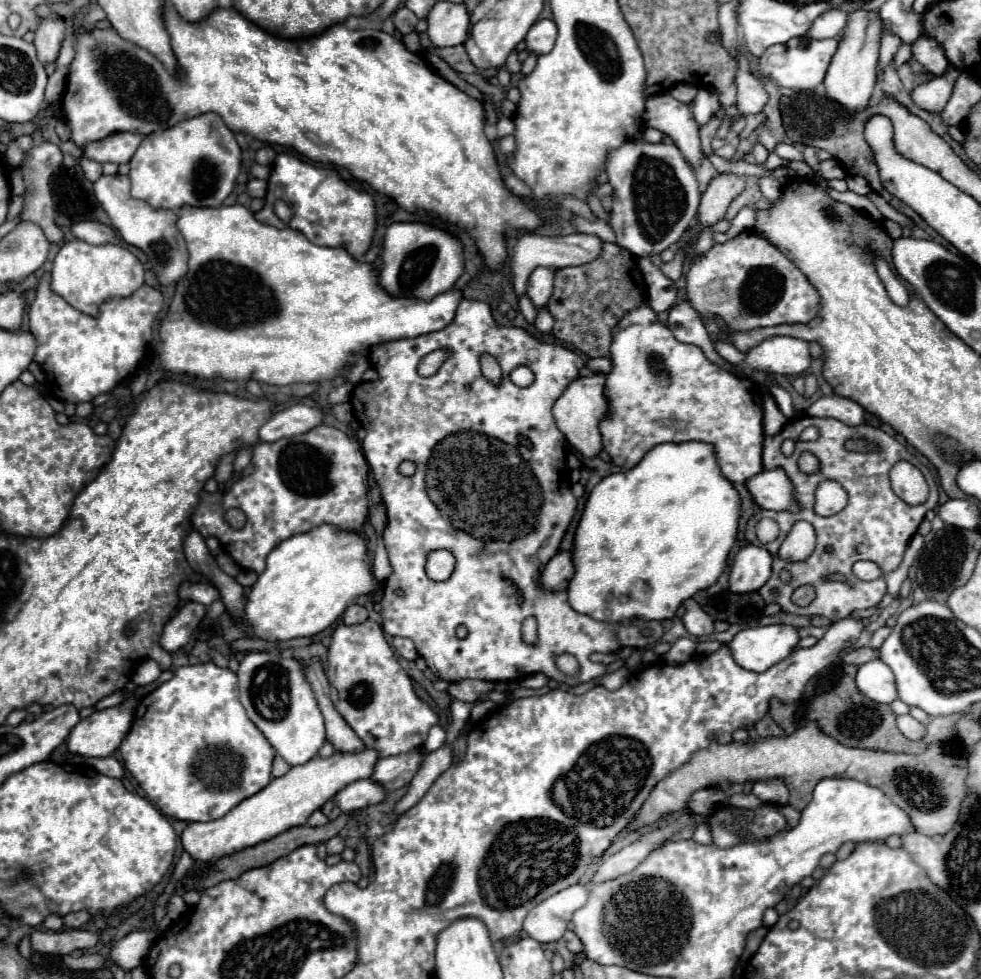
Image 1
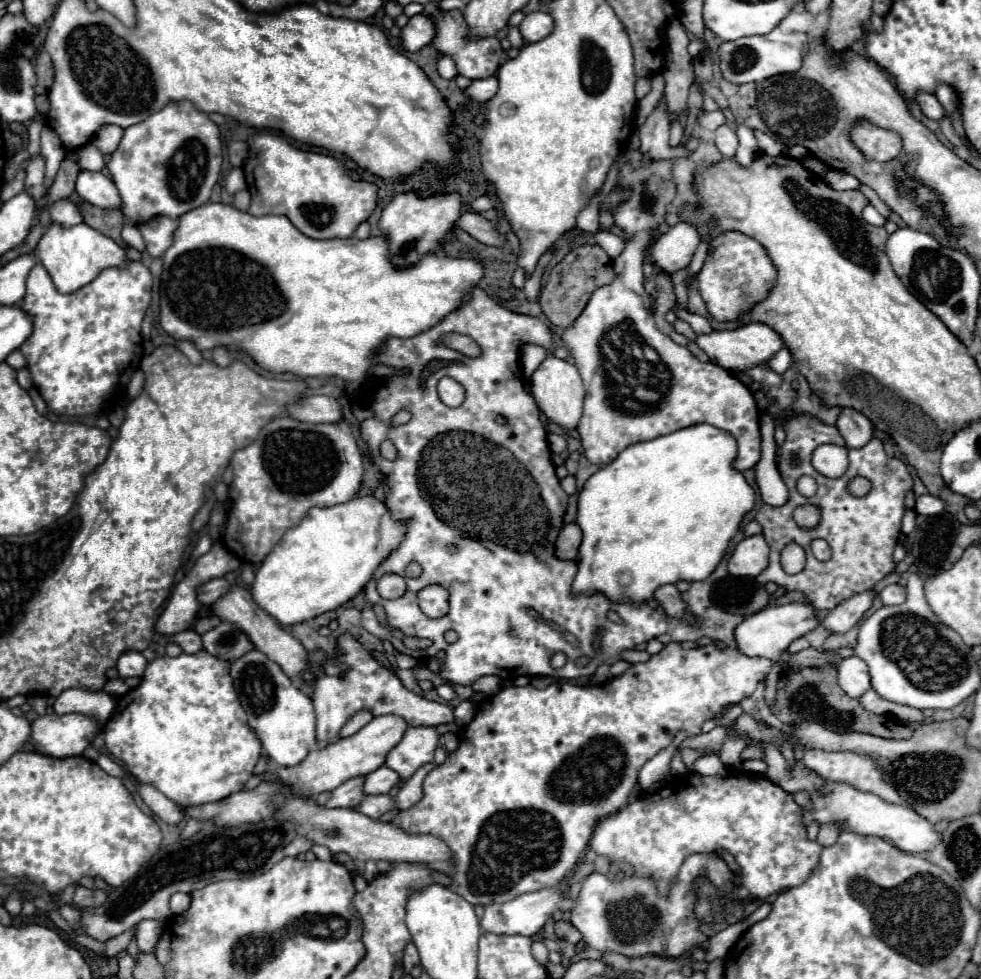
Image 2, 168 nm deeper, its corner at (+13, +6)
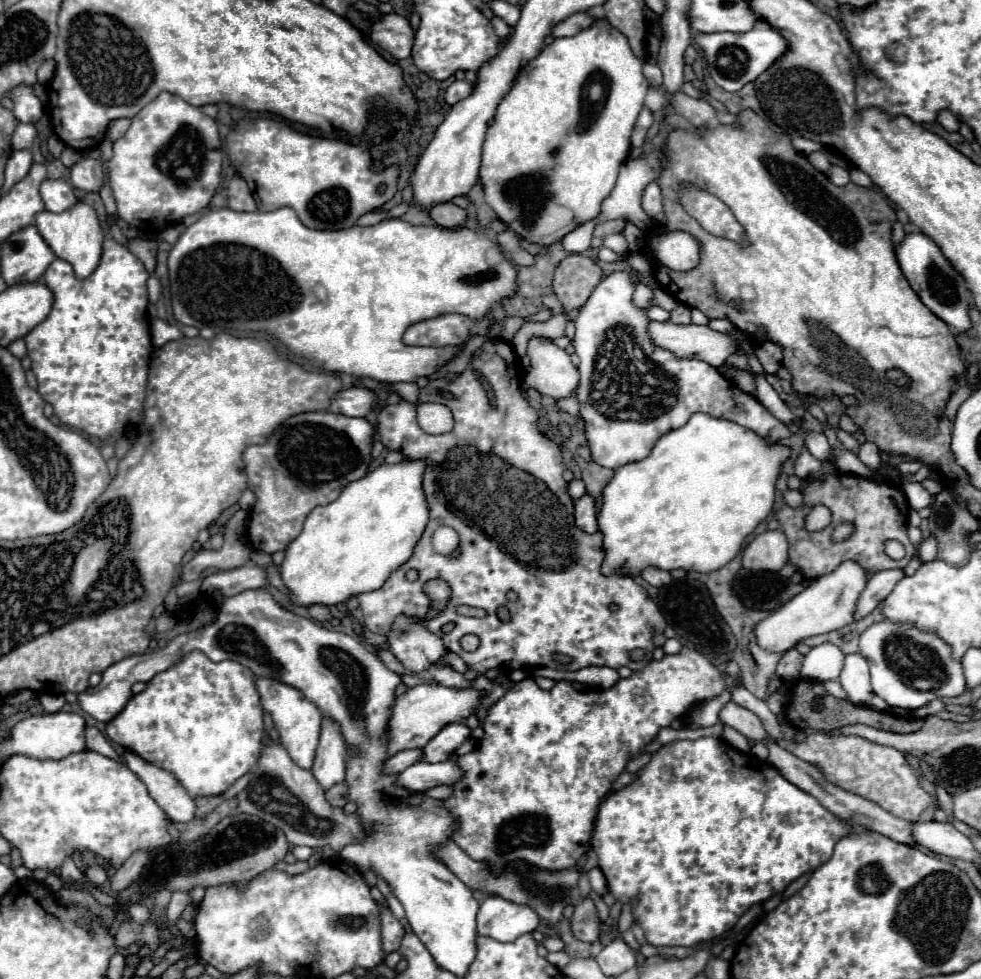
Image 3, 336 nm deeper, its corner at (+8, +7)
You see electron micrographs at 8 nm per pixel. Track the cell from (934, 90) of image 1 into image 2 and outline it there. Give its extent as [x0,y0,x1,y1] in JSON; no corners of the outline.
[916,91,944,119]

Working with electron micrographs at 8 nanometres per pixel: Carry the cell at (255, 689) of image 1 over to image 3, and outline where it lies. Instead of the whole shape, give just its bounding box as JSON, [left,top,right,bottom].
[255,678,323,770]

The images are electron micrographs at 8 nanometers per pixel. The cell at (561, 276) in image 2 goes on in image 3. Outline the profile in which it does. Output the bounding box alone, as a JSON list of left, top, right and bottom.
[553,256,603,312]

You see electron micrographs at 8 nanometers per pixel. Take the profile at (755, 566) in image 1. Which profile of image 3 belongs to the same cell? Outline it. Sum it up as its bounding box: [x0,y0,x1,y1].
[743,530,789,572]

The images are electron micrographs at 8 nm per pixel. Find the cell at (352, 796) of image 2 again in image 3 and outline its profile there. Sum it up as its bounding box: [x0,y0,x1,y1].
[385,748,423,774]

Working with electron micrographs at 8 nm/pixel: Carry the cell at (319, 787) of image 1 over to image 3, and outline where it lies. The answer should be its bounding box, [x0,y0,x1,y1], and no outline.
[389,684,485,754]

